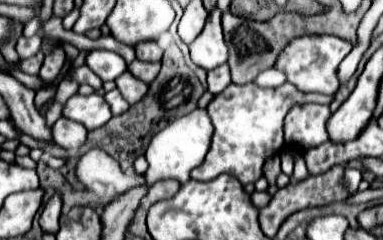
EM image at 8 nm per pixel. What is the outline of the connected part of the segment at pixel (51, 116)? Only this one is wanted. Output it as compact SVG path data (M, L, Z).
M51 100L51 106L49 106L47 112L45 112L45 124L49 126L49 130L53 128L53 122L57 122L57 118L63 116L63 106L65 106L65 104L61 104L61 102L57 102L57 100Z

